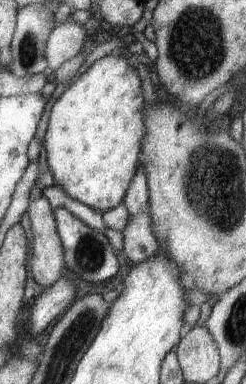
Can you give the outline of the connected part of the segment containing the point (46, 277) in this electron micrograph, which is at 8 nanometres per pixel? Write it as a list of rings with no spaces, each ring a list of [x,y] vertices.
[[[42,195],[28,204],[24,223],[29,226],[28,248],[32,250],[29,273],[40,286],[50,287],[62,278],[66,263],[52,207]]]

